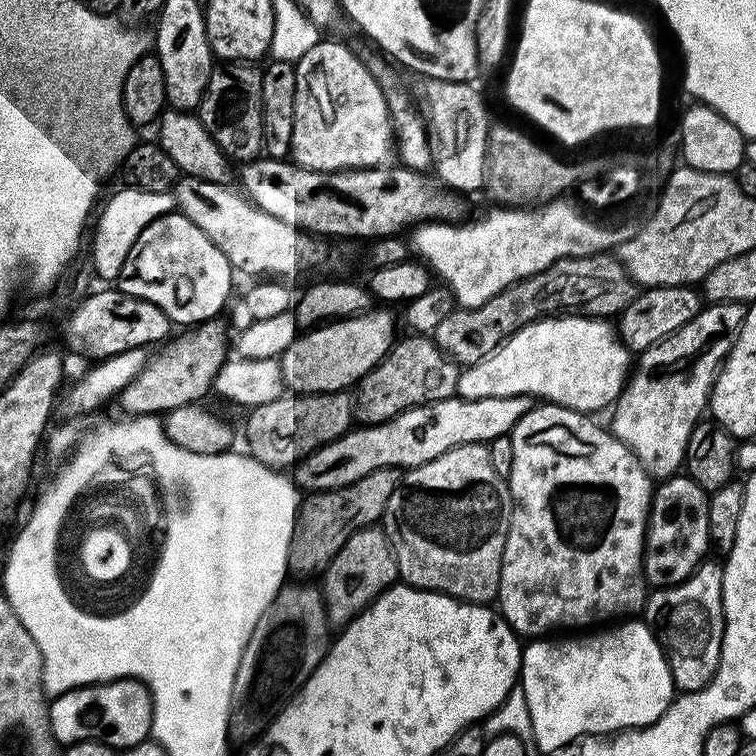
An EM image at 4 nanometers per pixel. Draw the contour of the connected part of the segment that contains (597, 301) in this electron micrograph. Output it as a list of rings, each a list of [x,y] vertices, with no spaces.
[[[615,255],[566,256],[546,270],[508,285],[477,308],[454,307],[430,338],[458,366],[469,366],[482,362],[527,324],[562,316],[616,318],[637,295],[636,281]]]

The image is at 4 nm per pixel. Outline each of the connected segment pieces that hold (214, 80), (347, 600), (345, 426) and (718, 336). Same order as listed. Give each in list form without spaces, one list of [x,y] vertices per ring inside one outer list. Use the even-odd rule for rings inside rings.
[[[224,62],[213,67],[198,109],[202,126],[232,162],[252,161],[261,155],[264,146],[262,78],[261,69],[256,67],[252,62]]]
[[[376,526],[358,530],[346,542],[346,546],[342,546],[338,554],[334,554],[334,558],[322,573],[322,579],[324,579],[322,591],[329,625],[348,624],[368,605],[373,604],[383,592],[397,583],[396,559],[392,547],[388,544],[387,536]]]
[[[347,391],[313,392],[311,394],[285,394],[274,402],[266,402],[262,406],[251,409],[247,413],[248,421],[244,424],[244,436],[248,439],[247,455],[267,468],[288,470],[300,463],[304,457],[324,444],[337,440],[349,431],[354,424],[354,400]]]
[[[708,304],[701,307],[699,314],[690,318],[686,326],[682,326],[662,342],[650,346],[645,352],[639,353],[634,371],[628,376],[622,393],[611,409],[610,431],[623,444],[628,445],[628,449],[635,454],[649,476],[667,478],[681,471],[688,455],[688,439],[692,427],[701,423],[703,416],[700,415],[703,412],[705,415],[716,376],[724,364],[724,359],[728,357],[728,352],[734,346],[736,336],[740,333],[745,311],[743,304]]]

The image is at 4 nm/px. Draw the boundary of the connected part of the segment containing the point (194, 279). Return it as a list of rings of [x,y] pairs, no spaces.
[[[173,210],[154,218],[154,222],[138,234],[138,242],[134,242],[130,254],[126,254],[118,287],[134,298],[154,302],[154,306],[168,315],[173,325],[195,326],[205,320],[215,320],[221,315],[220,311],[225,311],[233,295],[232,276],[232,264],[221,250],[194,222],[180,211]]]

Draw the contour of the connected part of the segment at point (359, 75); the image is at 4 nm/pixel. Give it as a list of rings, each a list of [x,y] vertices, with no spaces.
[[[320,38],[310,50],[303,54],[300,60],[295,62],[296,66],[296,93],[294,94],[294,138],[292,139],[291,159],[303,168],[311,171],[336,172],[340,169],[365,169],[379,168],[389,163],[388,155],[394,152],[394,133],[392,131],[392,113],[388,111],[388,97],[385,89],[380,89],[378,81],[372,77],[372,72],[347,48],[336,40]]]

